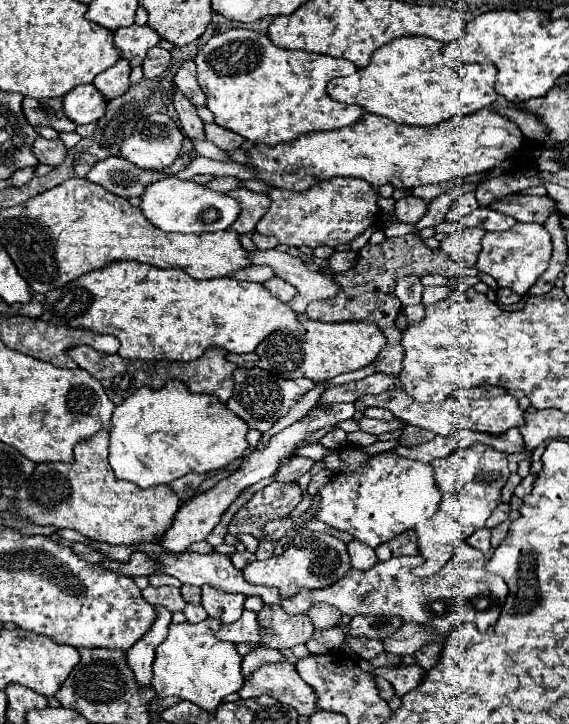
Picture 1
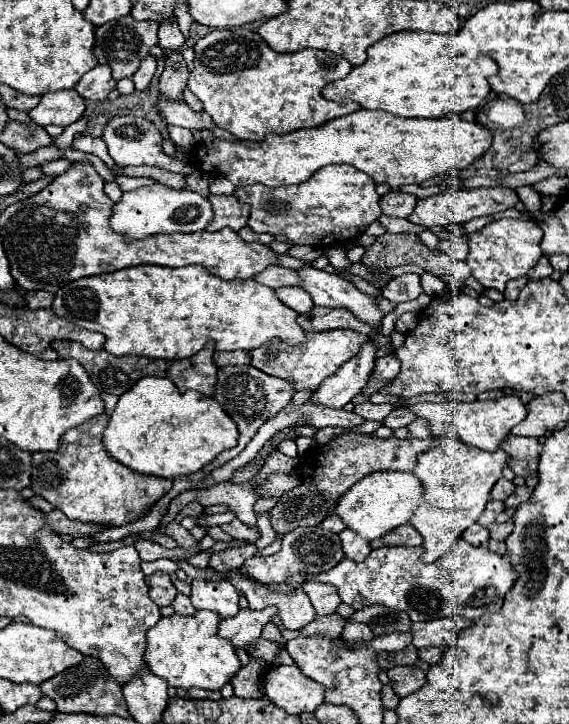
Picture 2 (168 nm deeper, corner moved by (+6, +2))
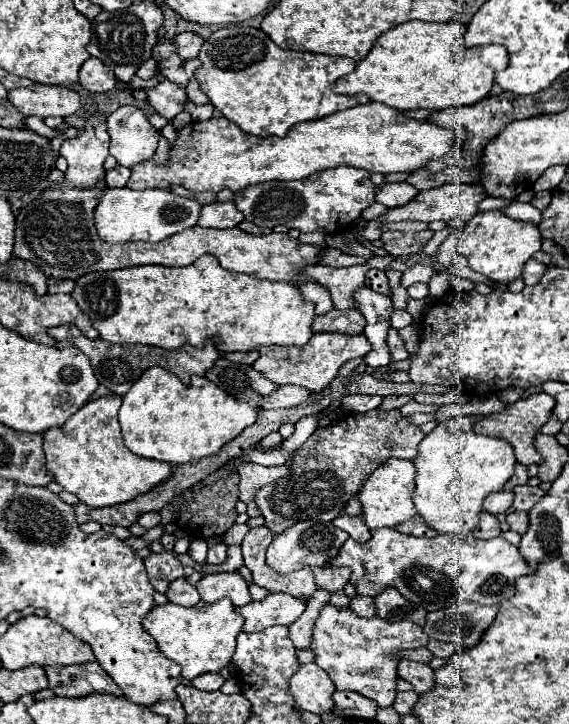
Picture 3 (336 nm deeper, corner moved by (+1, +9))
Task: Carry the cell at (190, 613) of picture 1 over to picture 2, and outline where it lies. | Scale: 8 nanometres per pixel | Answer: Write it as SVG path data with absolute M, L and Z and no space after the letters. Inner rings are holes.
M177 593L177 597L173 599L171 605L173 605L175 613L179 613L179 615L193 615L195 613L195 609L193 609L193 605L191 605L191 601L189 601L187 595Z

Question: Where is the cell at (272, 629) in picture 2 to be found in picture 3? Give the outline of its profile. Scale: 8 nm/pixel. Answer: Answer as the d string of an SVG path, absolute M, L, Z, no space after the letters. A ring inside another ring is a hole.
M316 590L314 598L306 602L306 610L302 614L302 618L298 618L298 622L294 622L288 630L290 630L290 640L294 642L296 648L310 648L312 642L312 628L314 622L320 614L320 610L330 602L330 594L326 594L324 590Z

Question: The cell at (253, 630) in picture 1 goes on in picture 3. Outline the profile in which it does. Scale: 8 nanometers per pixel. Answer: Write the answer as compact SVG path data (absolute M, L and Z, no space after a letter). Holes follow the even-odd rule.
M268 594L260 602L250 602L236 612L244 618L244 632L262 632L264 628L282 624L290 626L302 612L306 604L290 594Z

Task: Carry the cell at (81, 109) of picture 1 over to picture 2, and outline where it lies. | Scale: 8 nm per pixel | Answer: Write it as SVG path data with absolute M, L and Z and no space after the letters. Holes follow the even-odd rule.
M65 89L57 93L43 95L39 105L29 111L29 117L37 125L61 125L67 127L81 119L85 111L85 101L77 95L75 89Z

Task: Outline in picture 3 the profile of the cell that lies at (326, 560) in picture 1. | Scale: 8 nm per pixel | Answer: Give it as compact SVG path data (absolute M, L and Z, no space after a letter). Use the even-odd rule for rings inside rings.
M296 522L292 528L274 536L272 544L266 550L266 564L278 574L290 574L294 570L300 570L302 566L330 566L332 558L342 548L342 542L346 542L348 538L350 536L344 530L336 528L332 522Z

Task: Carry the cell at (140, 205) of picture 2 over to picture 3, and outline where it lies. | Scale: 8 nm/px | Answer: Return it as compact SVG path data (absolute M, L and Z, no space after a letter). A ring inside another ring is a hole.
M108 188L102 202L96 208L96 230L106 242L130 242L130 240L144 240L144 242L160 242L170 234L182 232L186 228L196 226L200 218L202 204L192 198L176 196L174 192L148 188L148 190L130 190L124 188Z

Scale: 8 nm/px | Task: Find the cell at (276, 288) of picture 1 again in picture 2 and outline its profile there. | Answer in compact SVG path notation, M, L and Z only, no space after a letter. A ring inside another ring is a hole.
M281 287L277 289L277 297L297 313L309 313L313 309L313 299L301 287Z

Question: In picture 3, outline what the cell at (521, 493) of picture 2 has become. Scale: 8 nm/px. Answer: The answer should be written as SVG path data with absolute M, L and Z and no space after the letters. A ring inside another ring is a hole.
M524 484L524 486L518 486L518 488L514 488L514 508L516 510L530 510L540 498L542 498L542 494L546 494L542 488L532 488L532 486L528 486L528 484Z

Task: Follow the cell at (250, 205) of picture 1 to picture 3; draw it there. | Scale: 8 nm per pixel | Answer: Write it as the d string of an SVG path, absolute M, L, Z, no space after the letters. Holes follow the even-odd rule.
M212 202L202 208L202 216L198 220L198 226L202 228L234 228L240 222L244 222L244 214L236 208L236 204L230 202Z

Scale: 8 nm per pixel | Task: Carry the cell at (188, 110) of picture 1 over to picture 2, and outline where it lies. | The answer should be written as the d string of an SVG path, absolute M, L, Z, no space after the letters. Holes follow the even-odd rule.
M179 51L171 53L165 59L165 71L159 77L159 91L161 91L161 95L169 97L169 99L181 99L187 75L189 75L189 71L187 71L183 55Z

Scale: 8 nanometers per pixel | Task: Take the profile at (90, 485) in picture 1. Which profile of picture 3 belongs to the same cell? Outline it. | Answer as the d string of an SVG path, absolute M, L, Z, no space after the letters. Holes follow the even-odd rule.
M102 396L82 406L82 410L72 414L64 426L44 434L42 448L46 454L48 472L66 492L72 492L90 508L130 502L136 496L150 492L172 474L170 464L140 458L126 450L118 424L118 410L120 396Z

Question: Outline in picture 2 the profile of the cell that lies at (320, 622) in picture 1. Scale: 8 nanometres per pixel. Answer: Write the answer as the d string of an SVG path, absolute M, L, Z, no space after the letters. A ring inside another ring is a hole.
M305 581L301 587L303 587L303 589L305 589L305 593L309 595L309 599L311 599L313 607L315 607L315 613L317 613L319 617L335 613L337 605L341 603L337 589L333 589L333 585L329 585L329 583Z

